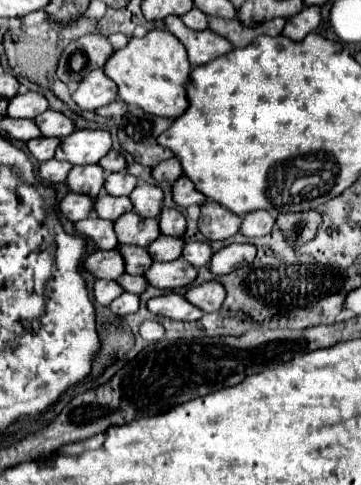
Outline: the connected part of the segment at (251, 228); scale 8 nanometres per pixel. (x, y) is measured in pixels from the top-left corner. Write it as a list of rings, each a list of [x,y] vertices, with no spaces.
[[[253,211],[243,217],[241,233],[245,237],[261,237],[271,233],[275,227],[275,217],[269,211]]]

